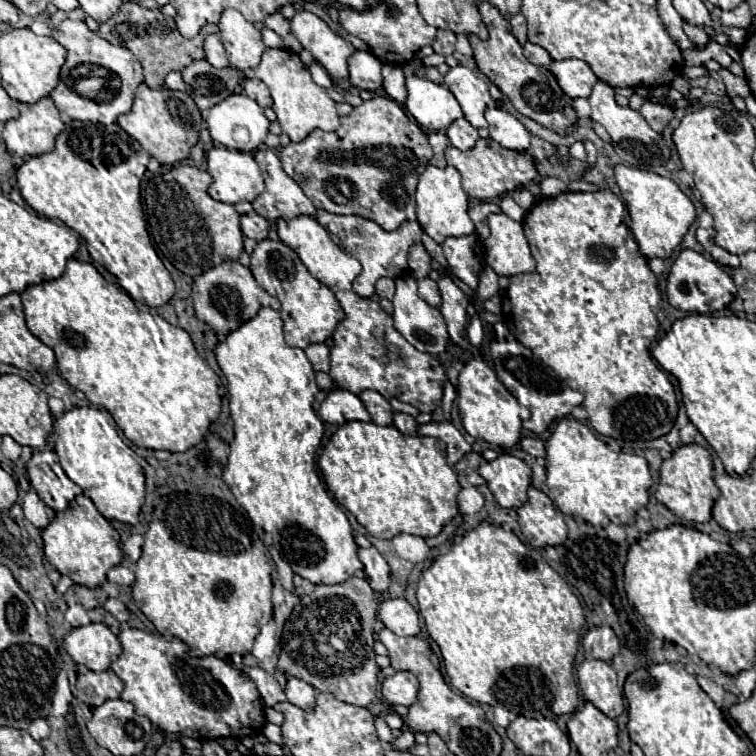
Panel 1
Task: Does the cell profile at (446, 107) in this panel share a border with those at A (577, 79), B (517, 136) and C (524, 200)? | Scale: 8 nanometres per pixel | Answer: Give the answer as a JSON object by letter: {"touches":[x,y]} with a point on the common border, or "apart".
{"A":"apart","B":"apart","C":"apart"}

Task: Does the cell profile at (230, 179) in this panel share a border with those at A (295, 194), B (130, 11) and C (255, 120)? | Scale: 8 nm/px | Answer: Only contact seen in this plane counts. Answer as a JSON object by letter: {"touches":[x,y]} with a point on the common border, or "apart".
{"A":{"touches":[261,175]},"B":"apart","C":{"touches":[231,149]}}

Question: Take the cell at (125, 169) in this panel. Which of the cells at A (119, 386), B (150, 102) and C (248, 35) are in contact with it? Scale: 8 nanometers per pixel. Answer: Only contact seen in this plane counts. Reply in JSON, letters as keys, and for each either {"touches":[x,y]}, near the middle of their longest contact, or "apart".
{"A":{"touches":[134,300]},"B":{"touches":[133,138]},"C":"apart"}

